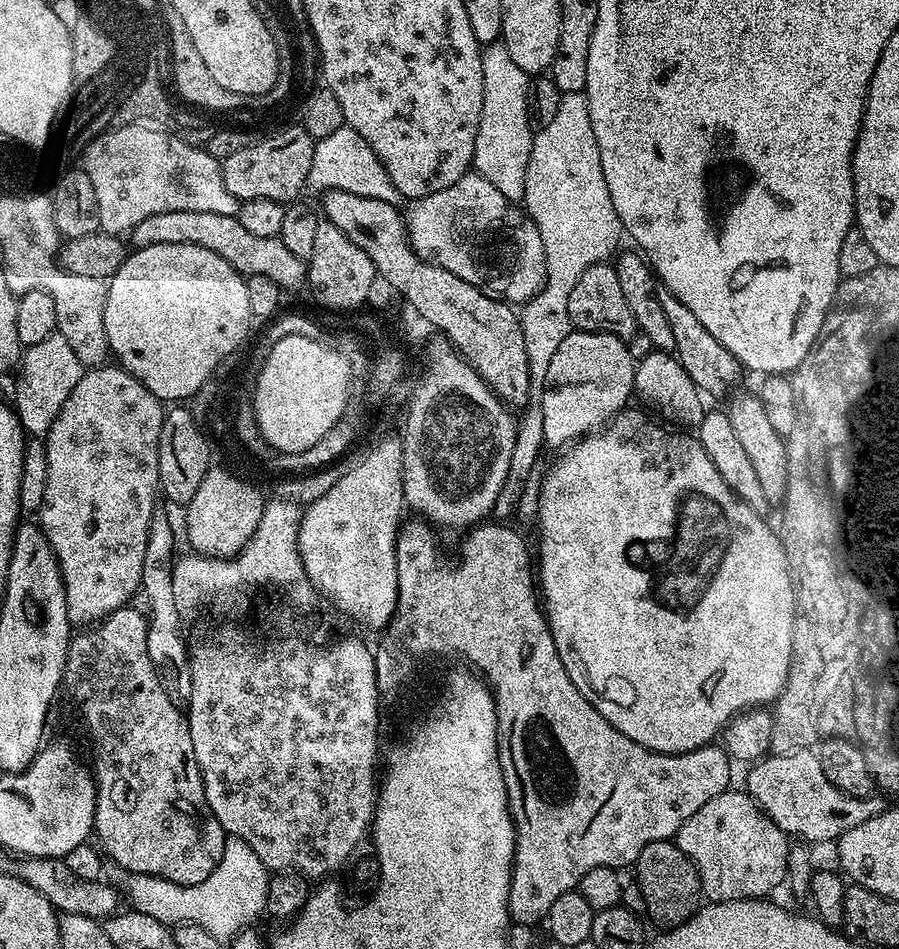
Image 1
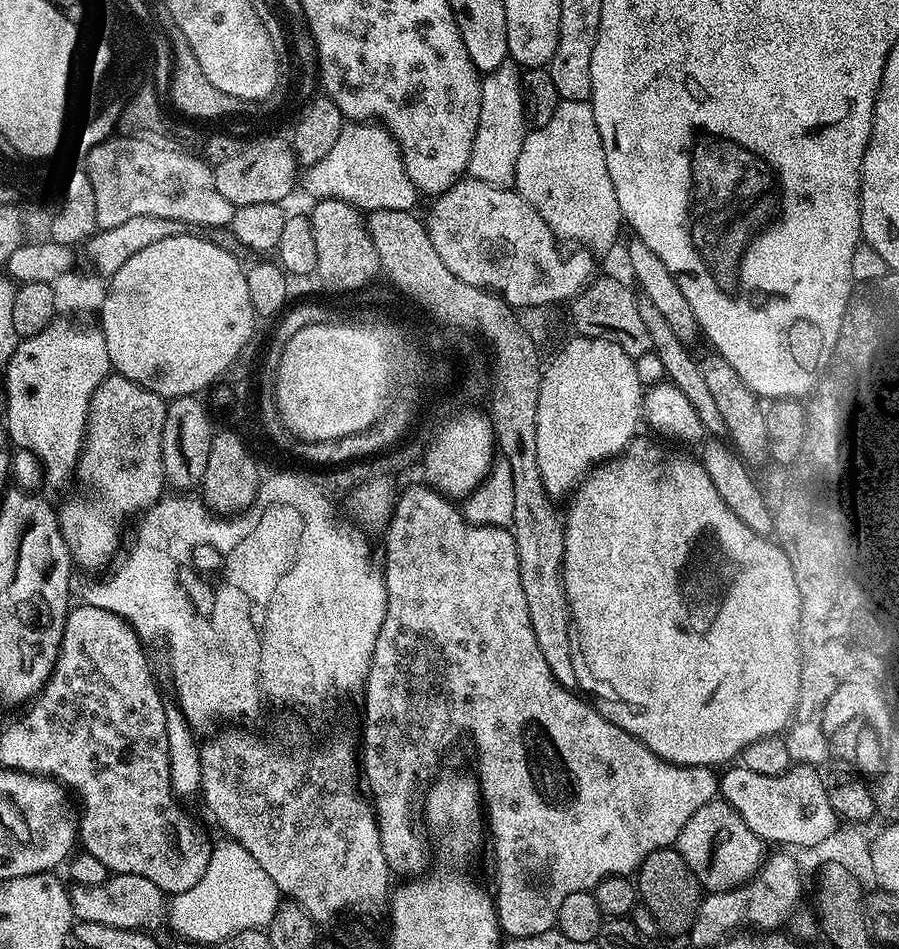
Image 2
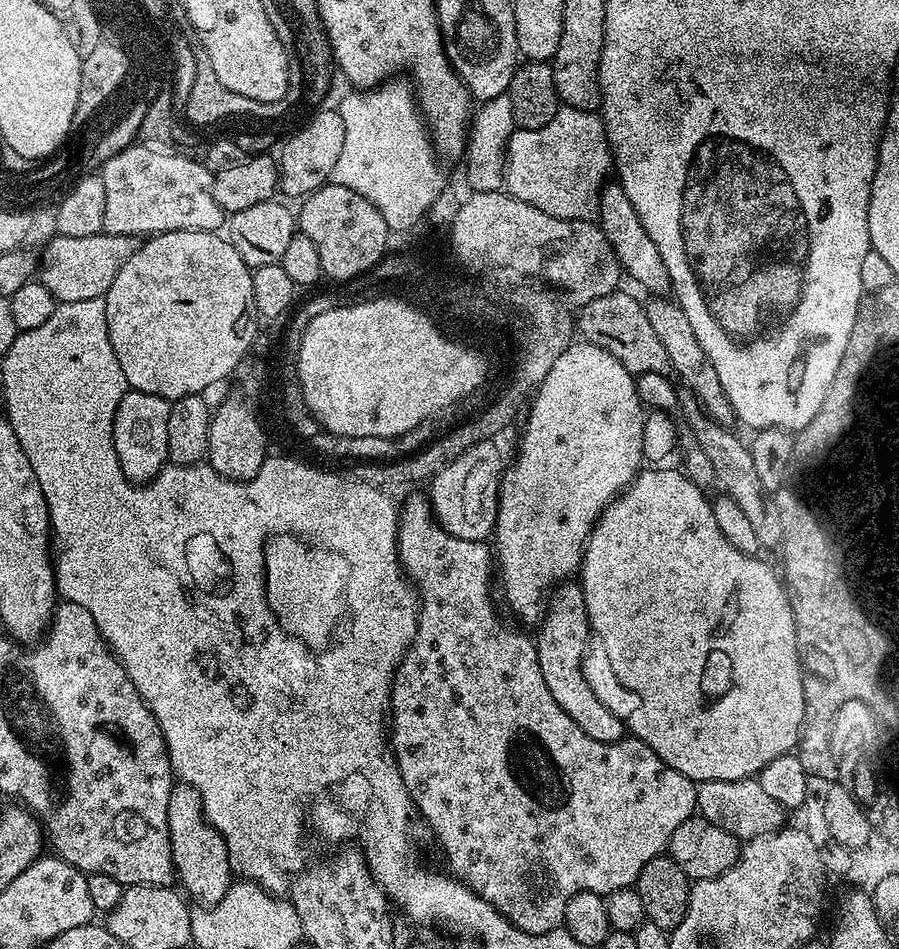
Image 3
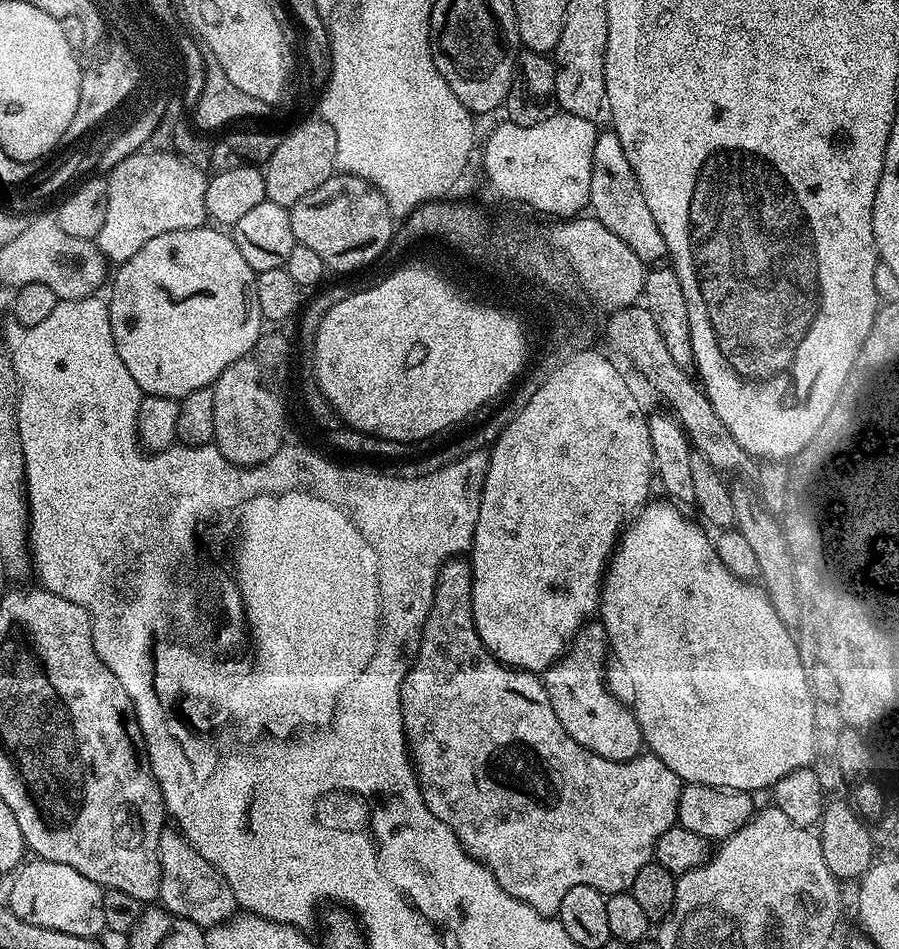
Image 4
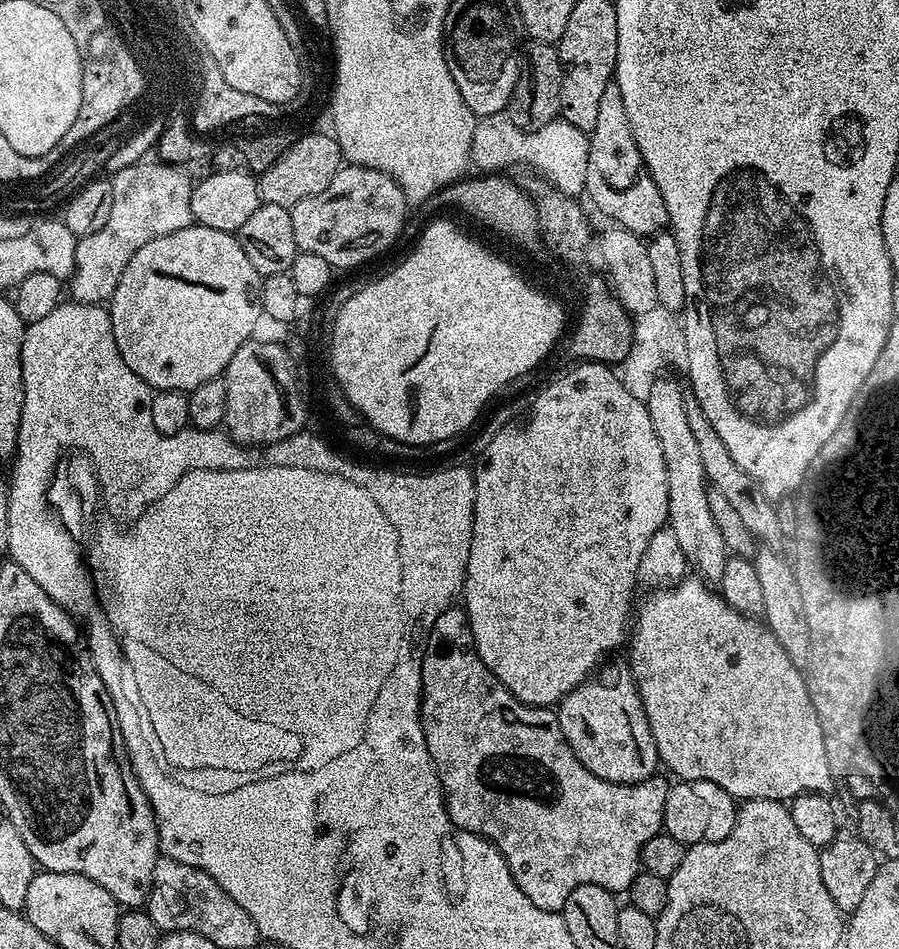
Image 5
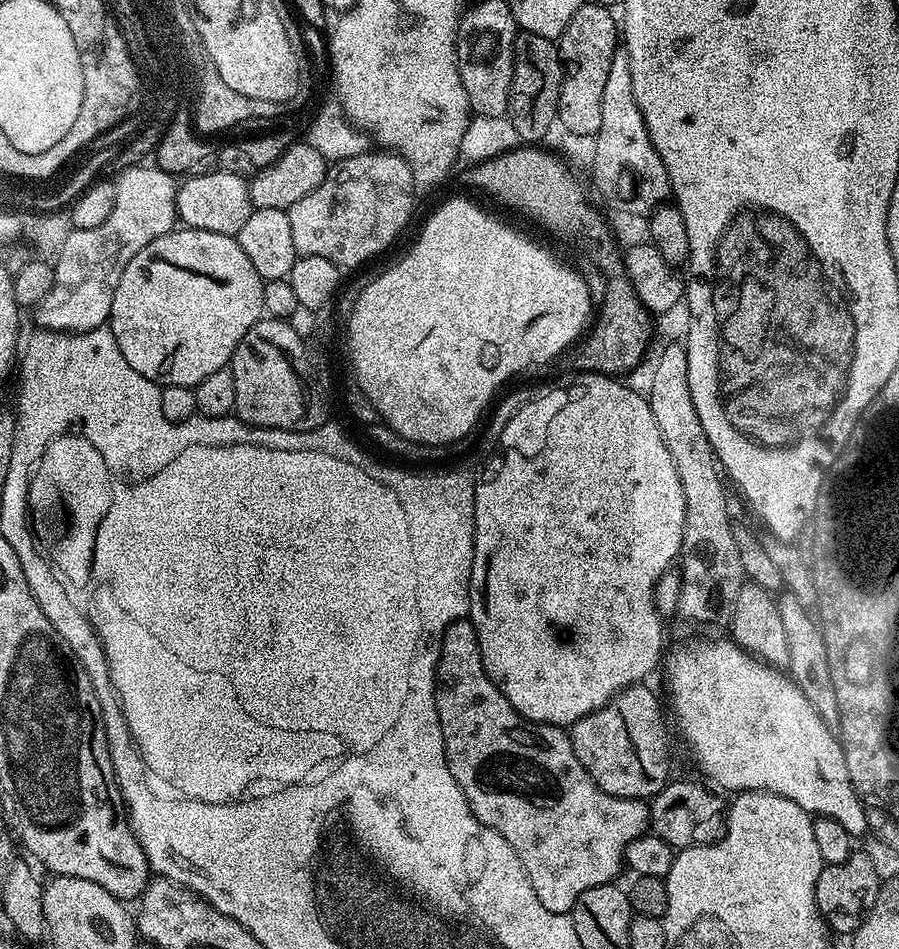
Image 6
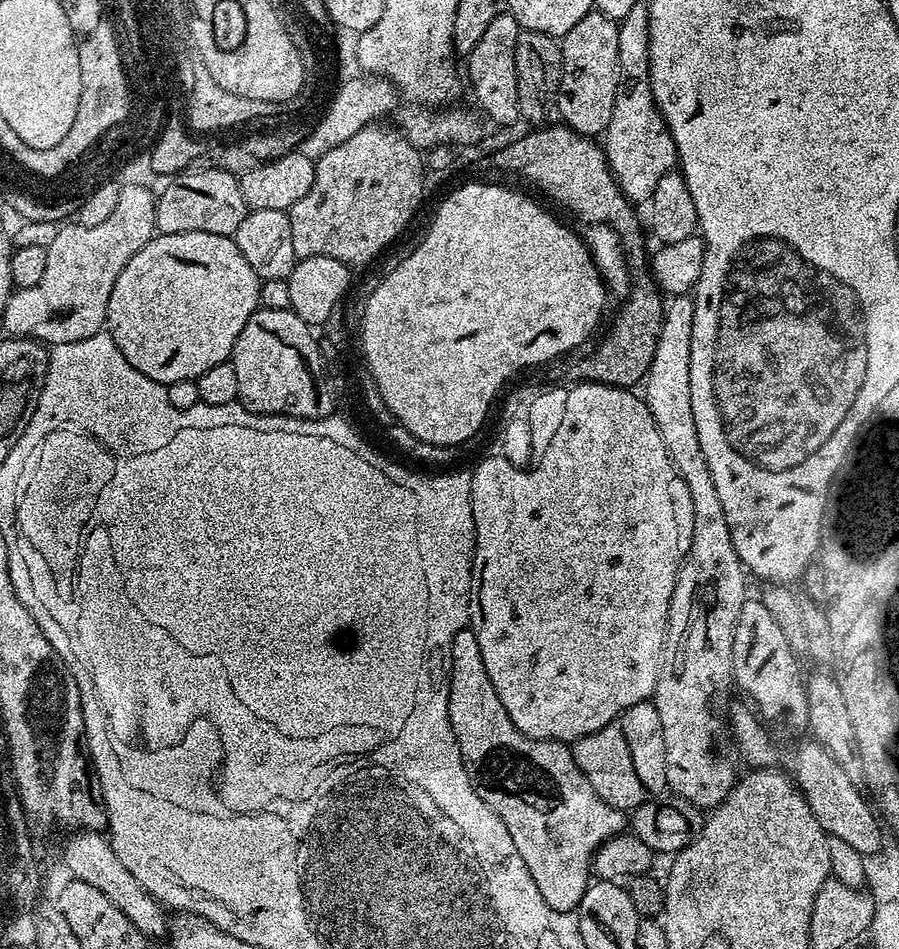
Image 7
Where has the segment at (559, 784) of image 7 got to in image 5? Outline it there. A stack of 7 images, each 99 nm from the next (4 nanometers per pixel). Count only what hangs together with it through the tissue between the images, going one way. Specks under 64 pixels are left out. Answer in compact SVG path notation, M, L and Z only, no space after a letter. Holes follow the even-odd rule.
M450 606L434 622L432 633L428 636L428 644L424 648L424 665L422 666L422 692L420 694L420 721L422 722L422 734L426 738L426 746L430 750L432 764L440 779L440 785L444 788L444 802L448 805L448 817L458 828L481 840L489 840L506 858L506 866L510 866L510 874L514 882L538 906L547 912L559 913L564 907L566 898L578 886L593 884L602 886L613 894L627 893L628 887L634 882L636 873L641 871L640 855L650 842L650 838L661 835L664 827L664 811L668 798L669 781L664 781L662 775L656 774L651 779L643 780L637 784L619 784L603 780L586 768L574 754L574 750L566 742L562 734L559 715L551 707L538 708L535 704L523 704L515 694L507 688L482 662L482 658L476 653L476 643L472 637L472 631L468 625L468 613L463 607Z

